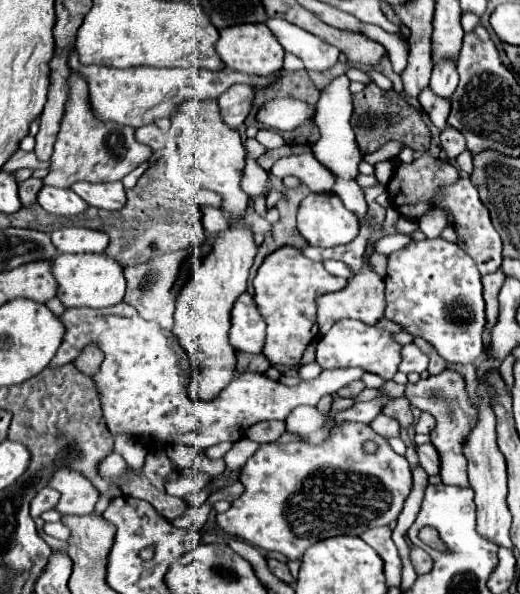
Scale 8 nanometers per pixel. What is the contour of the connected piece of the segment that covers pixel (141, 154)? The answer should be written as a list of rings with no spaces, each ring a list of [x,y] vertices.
[[[72,73],[70,77],[70,89],[72,91],[66,103],[66,117],[62,119],[62,131],[58,133],[54,153],[50,157],[50,173],[42,179],[44,185],[70,187],[76,181],[90,181],[90,183],[120,181],[134,167],[152,157],[152,149],[134,139],[134,129],[94,121],[94,115],[90,113],[90,105],[86,101],[86,81],[82,81],[82,77],[78,77],[76,73]]]

